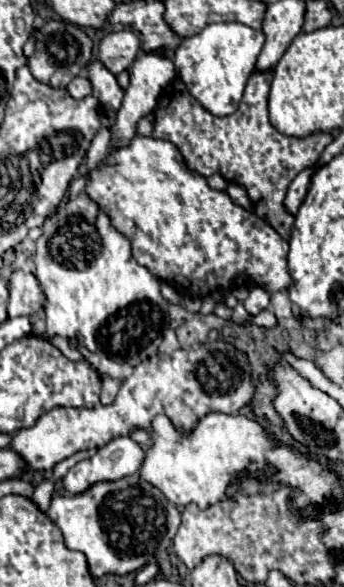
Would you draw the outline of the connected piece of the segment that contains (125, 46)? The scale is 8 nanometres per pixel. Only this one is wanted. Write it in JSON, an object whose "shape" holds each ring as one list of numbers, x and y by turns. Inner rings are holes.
{"shape":[[119,31,103,37,99,45,98,59,113,75,119,75,127,67,131,67,131,63,139,57,139,51,139,37,131,31]]}

